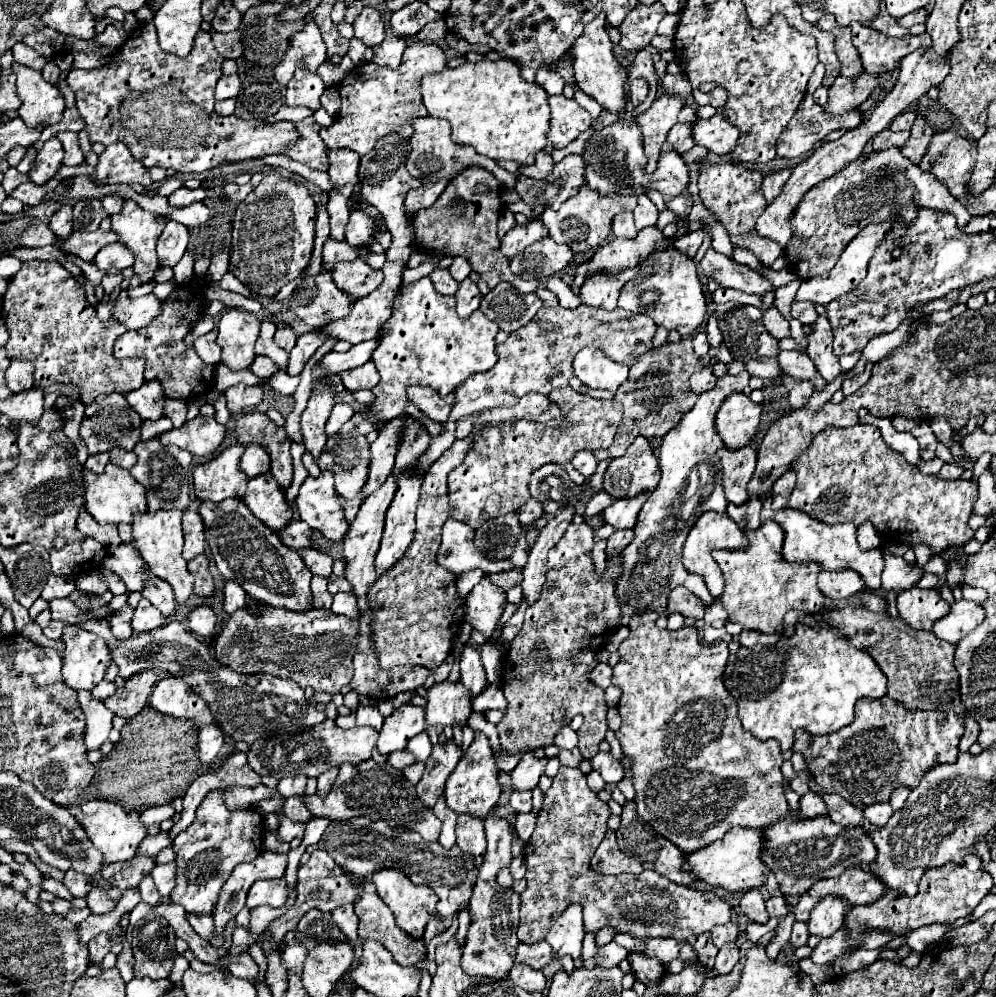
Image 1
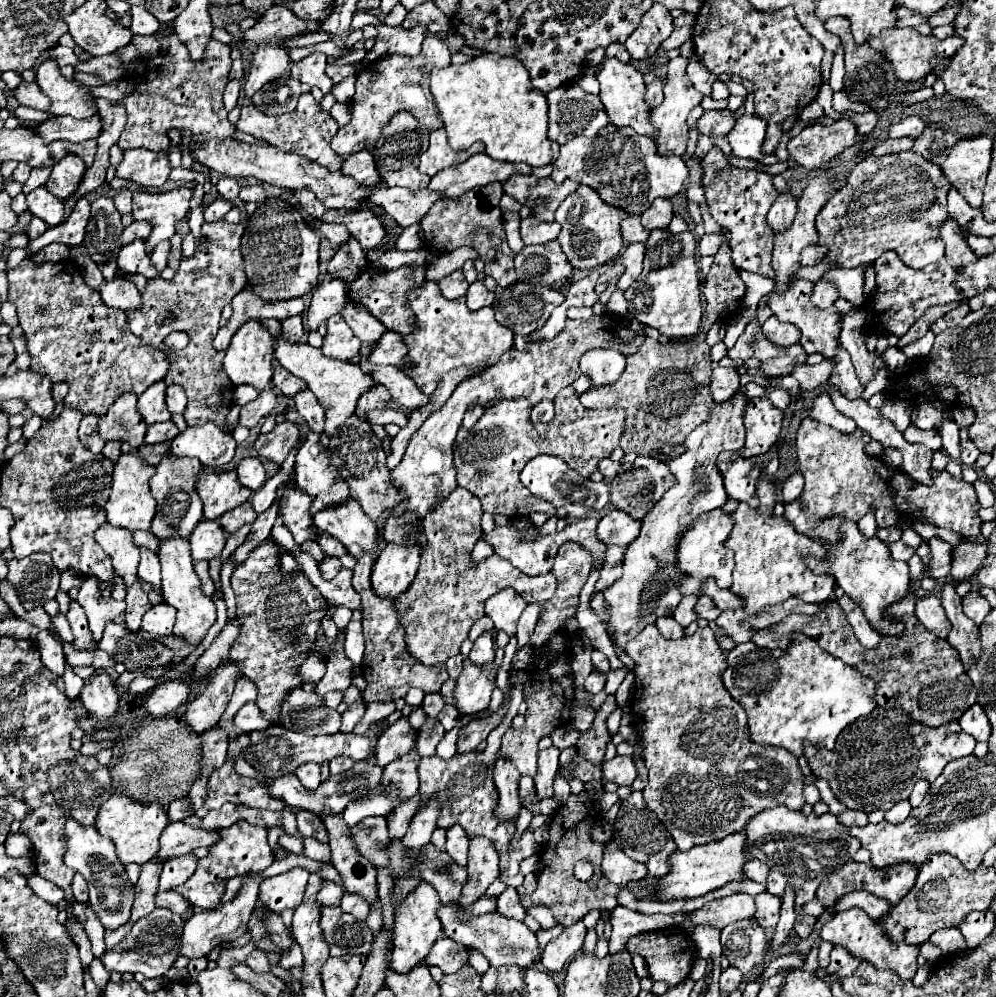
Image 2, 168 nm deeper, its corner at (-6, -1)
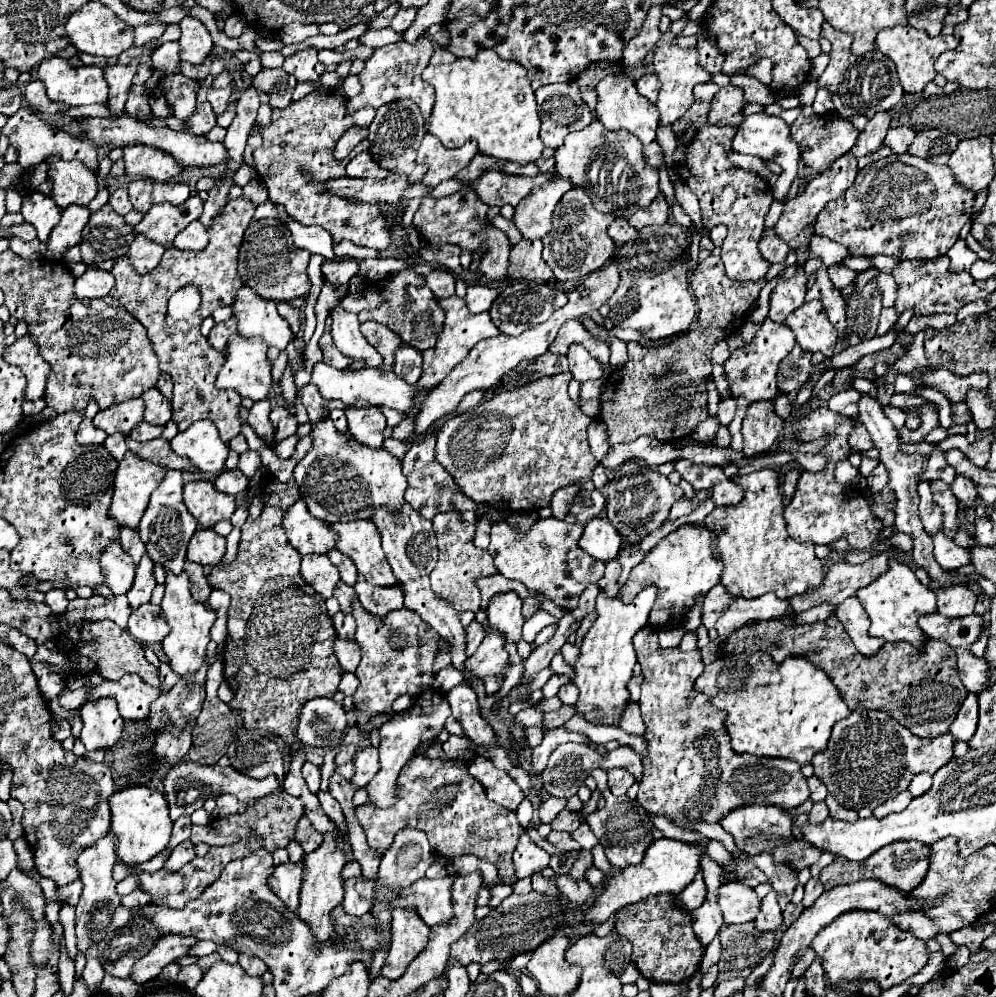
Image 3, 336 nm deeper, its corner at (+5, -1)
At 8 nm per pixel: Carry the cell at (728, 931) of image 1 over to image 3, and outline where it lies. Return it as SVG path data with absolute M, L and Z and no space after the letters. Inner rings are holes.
M754 921L742 925L728 925L720 933L722 957L720 957L720 981L746 979L766 955L776 949L776 935L772 931L758 931Z

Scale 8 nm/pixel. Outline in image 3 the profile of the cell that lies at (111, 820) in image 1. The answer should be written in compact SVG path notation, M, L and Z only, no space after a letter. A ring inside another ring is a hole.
M128 787L110 797L112 825L110 833L118 835L118 857L126 865L140 865L158 855L170 841L172 819L168 815L168 801L164 793L148 787Z

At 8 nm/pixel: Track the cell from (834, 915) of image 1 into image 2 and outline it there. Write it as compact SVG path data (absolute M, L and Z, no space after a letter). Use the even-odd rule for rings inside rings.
M853 907L847 911L839 911L835 913L823 927L821 927L821 939L829 941L833 945L841 945L845 949L849 949L853 955L863 957L865 961L873 963L877 969L891 969L895 971L899 977L903 979L913 979L915 971L917 971L917 955L919 955L919 947L917 945L907 945L907 943L899 943L893 945L885 931L873 923L871 917L867 917L861 909Z

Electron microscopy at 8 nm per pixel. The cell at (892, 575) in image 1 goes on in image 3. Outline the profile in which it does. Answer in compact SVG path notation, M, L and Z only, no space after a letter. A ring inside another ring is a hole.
M938 533L932 537L932 543L934 543L934 557L944 571L956 571L972 563L970 549L956 545L948 535Z

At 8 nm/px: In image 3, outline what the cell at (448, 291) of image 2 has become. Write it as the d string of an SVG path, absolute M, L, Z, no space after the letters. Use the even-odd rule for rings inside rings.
M434 269L426 275L426 285L438 299L446 299L454 295L454 277L444 269Z

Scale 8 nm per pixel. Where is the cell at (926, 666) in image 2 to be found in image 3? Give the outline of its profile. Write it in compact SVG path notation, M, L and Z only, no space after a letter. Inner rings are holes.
M836 615L822 623L816 621L798 627L782 625L780 621L750 621L746 627L732 633L722 649L726 655L742 651L766 651L776 663L782 663L792 655L806 657L832 679L850 711L886 711L912 735L922 739L948 733L952 721L958 715L958 709L968 695L958 677L956 651L944 641L930 639L930 645L924 651L914 649L910 643L886 643L876 655L866 657L858 653Z

